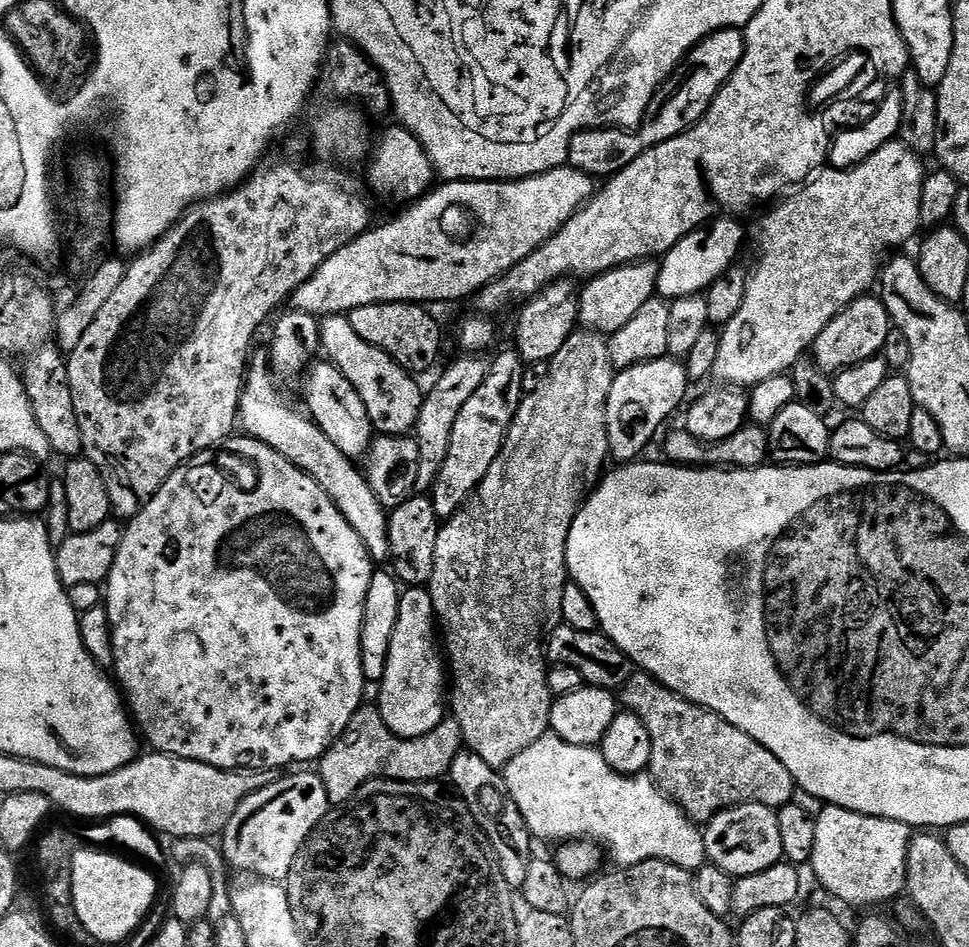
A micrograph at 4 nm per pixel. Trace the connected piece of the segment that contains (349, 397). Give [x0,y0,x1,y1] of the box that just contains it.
[303,362,374,462]

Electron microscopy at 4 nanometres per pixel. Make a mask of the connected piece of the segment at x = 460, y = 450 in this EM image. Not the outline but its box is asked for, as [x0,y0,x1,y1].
[430,351,526,518]

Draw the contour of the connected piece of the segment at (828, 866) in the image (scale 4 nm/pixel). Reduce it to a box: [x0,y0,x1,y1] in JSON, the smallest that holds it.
[810,805,913,908]

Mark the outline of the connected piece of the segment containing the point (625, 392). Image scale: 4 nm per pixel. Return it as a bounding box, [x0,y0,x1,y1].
[606,359,688,466]

